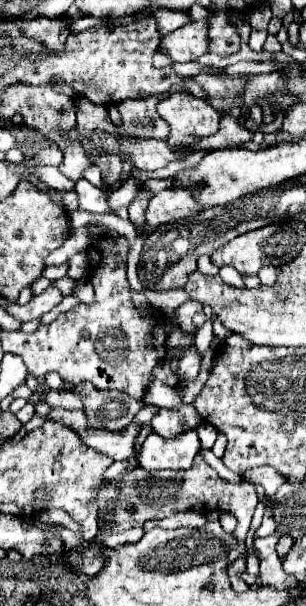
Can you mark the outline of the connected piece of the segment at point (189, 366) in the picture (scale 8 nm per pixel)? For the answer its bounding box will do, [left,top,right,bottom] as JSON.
[178,345,200,381]

